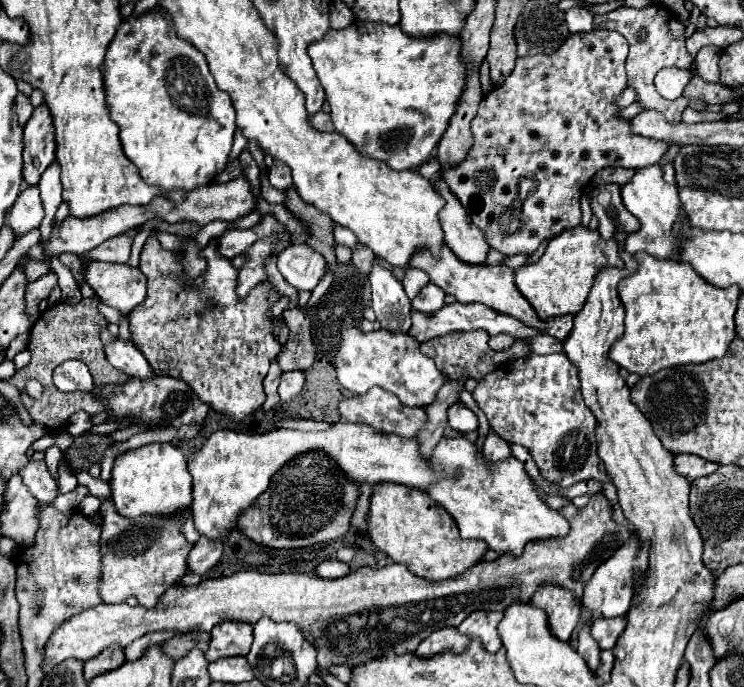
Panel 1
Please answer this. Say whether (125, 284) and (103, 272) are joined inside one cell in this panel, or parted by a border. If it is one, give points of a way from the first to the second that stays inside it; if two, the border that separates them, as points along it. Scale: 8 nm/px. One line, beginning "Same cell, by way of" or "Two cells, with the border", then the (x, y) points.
Same cell, by way of (114, 277)

